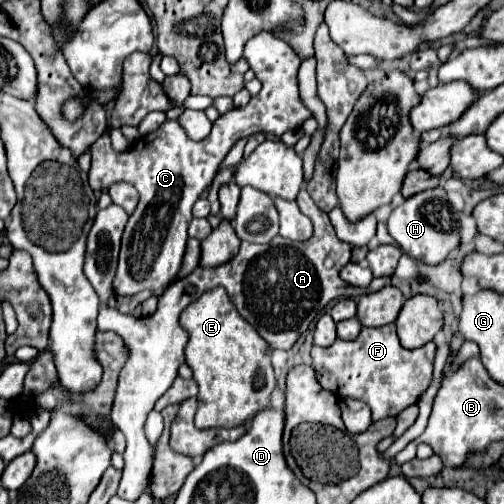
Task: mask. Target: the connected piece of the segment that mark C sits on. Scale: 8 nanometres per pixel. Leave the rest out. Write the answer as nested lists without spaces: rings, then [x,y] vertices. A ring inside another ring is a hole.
[[[260,32],[246,42],[244,58],[262,82],[262,92],[250,98],[244,108],[234,108],[222,114],[214,122],[210,136],[204,140],[190,140],[178,120],[166,120],[156,132],[140,138],[132,144],[132,150],[124,154],[112,150],[108,134],[98,138],[96,146],[92,146],[92,168],[88,172],[88,180],[95,192],[119,181],[130,182],[140,192],[138,208],[128,218],[122,234],[120,260],[114,278],[114,290],[118,294],[132,296],[142,290],[152,290],[158,298],[176,280],[186,250],[192,206],[212,184],[220,162],[240,138],[256,132],[282,136],[288,130],[300,128],[304,120],[312,116],[298,96],[298,54],[284,40],[276,38],[272,32]],[[132,276],[146,278],[134,280]]]

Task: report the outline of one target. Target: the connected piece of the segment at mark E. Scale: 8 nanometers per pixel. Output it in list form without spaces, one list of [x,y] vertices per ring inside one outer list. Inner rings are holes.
[[[212,288],[192,302],[180,314],[180,326],[190,336],[186,364],[198,384],[198,412],[194,418],[198,428],[234,428],[270,406],[270,394],[276,388],[270,364],[272,348],[236,312],[224,288]]]

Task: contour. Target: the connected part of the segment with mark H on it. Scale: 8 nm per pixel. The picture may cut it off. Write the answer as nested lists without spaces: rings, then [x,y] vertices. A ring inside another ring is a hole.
[[[444,188],[424,190],[416,196],[410,196],[404,204],[392,210],[388,218],[388,232],[396,240],[396,244],[414,260],[422,264],[442,264],[450,252],[454,252],[460,244],[460,222],[452,212],[452,206],[444,198]]]

